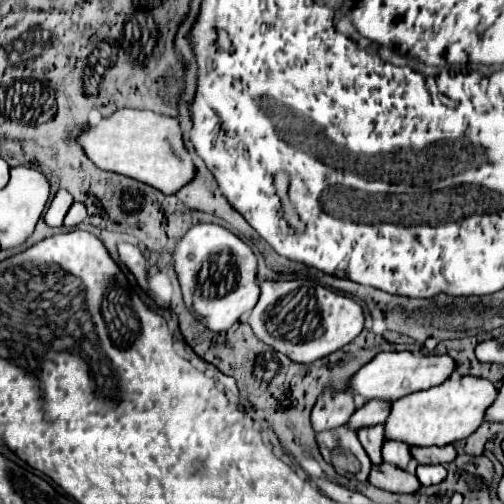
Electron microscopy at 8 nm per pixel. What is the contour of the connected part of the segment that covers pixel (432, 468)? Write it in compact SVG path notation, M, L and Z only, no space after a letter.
M418 465L416 477L420 479L420 483L424 487L426 485L438 485L446 479L446 467L442 467L442 465Z

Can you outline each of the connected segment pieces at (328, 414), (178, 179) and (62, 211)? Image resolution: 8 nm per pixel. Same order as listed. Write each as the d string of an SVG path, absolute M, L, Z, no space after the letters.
M342 391L322 393L316 401L316 405L312 409L312 417L310 417L314 433L344 425L348 421L348 417L354 413L354 409L356 409L354 399L348 393L342 393Z
M120 109L108 117L102 117L100 123L80 125L76 143L98 169L144 181L166 195L176 193L194 177L194 165L182 143L182 133L174 117L140 109Z
M60 189L56 193L56 197L52 199L52 203L50 203L50 207L48 207L46 215L44 215L44 221L50 227L62 227L62 221L64 221L64 217L66 217L66 213L68 213L68 209L70 209L72 203L74 203L72 195L68 191Z

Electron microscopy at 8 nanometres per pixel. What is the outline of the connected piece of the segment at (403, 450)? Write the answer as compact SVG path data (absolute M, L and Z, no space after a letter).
M384 441L382 457L386 463L398 465L398 469L408 469L408 465L414 461L414 457L410 457L410 447L400 441Z

